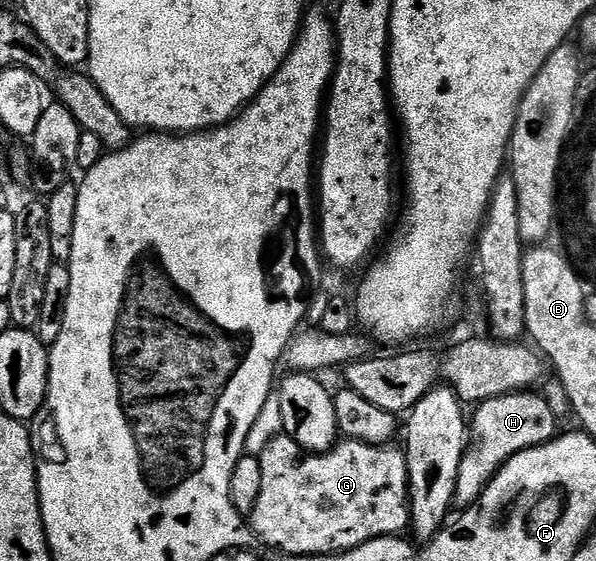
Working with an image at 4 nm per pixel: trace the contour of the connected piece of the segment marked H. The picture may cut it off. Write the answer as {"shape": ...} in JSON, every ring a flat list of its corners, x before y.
{"shape":[[534,391,511,393,508,397,483,401,473,410,474,417,472,413,468,421,466,454,462,457,460,475,456,479,455,506,473,505,474,500,486,490,486,484,498,474,508,459,512,459,512,455,554,440,556,422,549,400,536,394]]}

